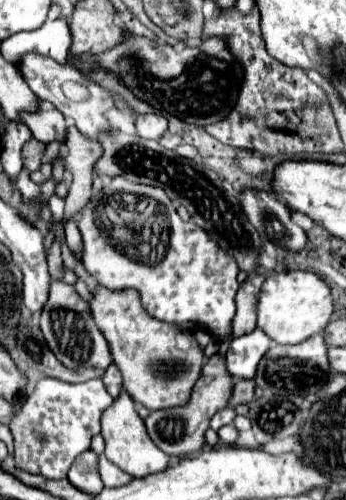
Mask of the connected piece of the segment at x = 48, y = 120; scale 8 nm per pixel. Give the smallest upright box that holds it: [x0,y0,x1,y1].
[21,102,67,142]

